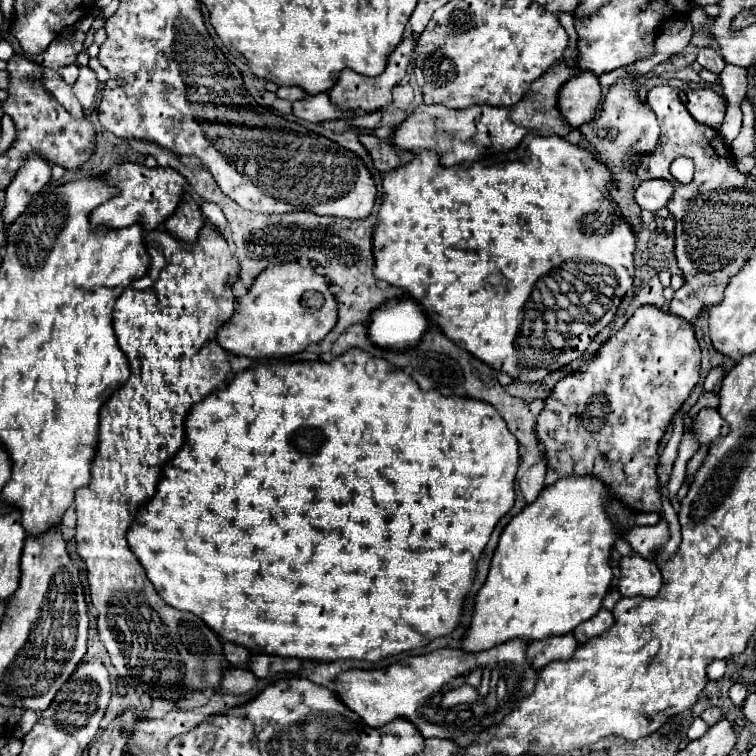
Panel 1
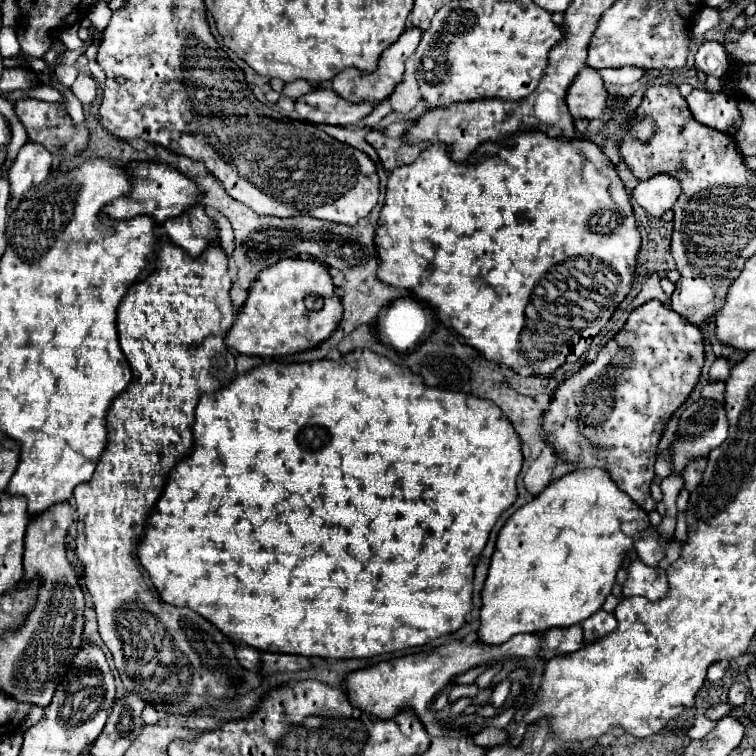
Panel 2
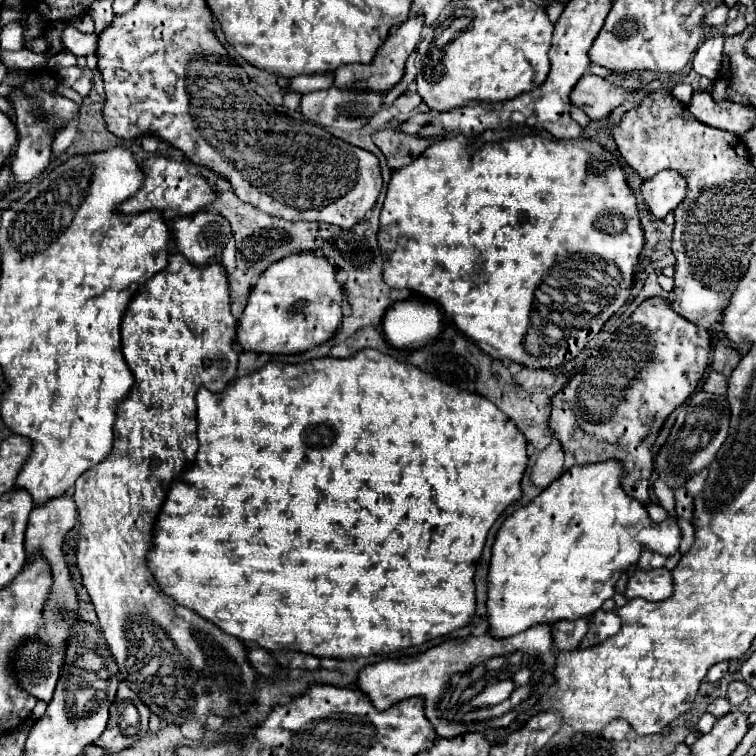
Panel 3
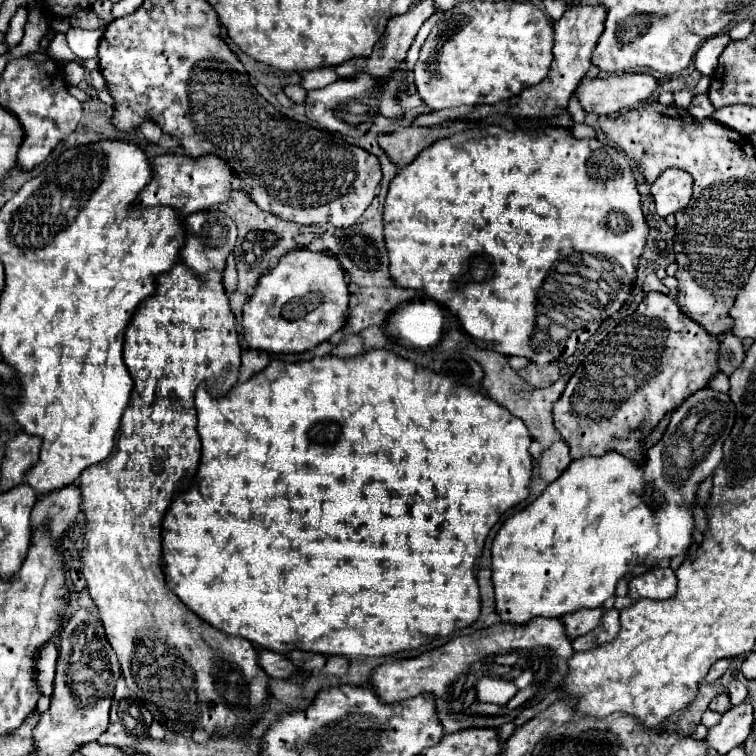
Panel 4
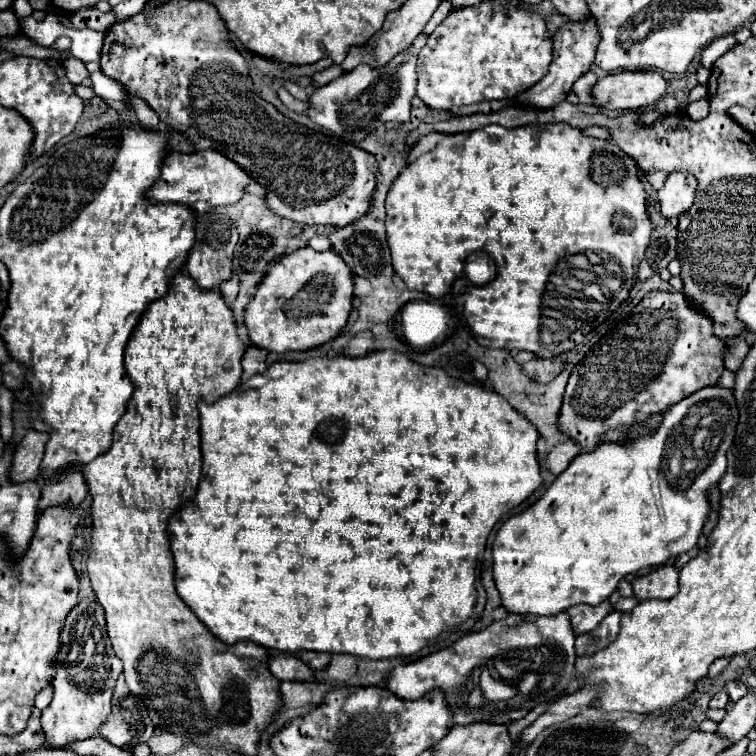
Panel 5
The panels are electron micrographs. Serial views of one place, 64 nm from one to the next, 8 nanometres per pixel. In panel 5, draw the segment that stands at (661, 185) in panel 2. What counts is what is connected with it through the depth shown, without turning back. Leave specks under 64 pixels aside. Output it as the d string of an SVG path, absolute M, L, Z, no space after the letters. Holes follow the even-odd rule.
M670 172L664 186L658 190L660 214L664 218L680 216L692 206L696 196L696 178L688 172Z

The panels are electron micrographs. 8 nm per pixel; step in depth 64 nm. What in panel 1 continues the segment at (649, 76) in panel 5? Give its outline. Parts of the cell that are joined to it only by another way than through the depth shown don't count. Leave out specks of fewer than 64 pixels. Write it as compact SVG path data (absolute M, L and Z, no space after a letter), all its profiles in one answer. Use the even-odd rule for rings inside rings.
M584 72L576 78L570 78L564 88L558 90L558 110L572 128L592 120L596 108L602 100L602 90L598 78L590 72Z

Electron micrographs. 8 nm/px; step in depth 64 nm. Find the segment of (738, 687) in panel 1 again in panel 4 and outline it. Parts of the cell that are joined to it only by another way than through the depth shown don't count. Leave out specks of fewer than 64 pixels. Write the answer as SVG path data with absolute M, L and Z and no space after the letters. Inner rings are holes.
M732 680L728 684L728 696L730 696L730 702L736 706L736 704L740 704L740 702L744 702L748 698L748 690L740 680Z

